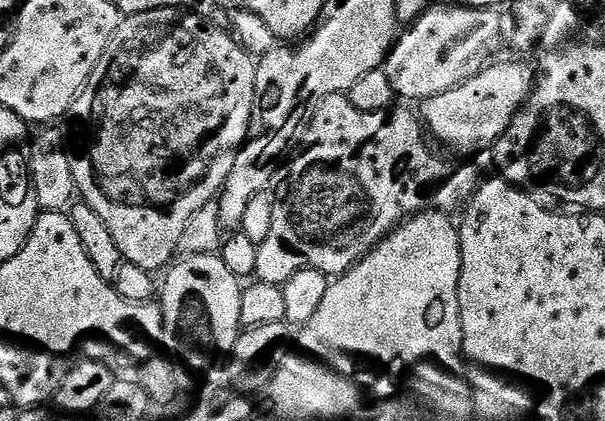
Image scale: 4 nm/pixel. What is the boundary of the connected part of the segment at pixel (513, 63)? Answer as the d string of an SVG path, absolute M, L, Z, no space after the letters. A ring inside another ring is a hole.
M508 60L505 64L489 63L474 78L423 101L418 115L427 131L434 137L437 145L445 144L460 158L472 158L475 152L487 153L495 148L498 138L506 132L518 110L532 95L532 86L536 82L537 69L523 64L520 60Z

